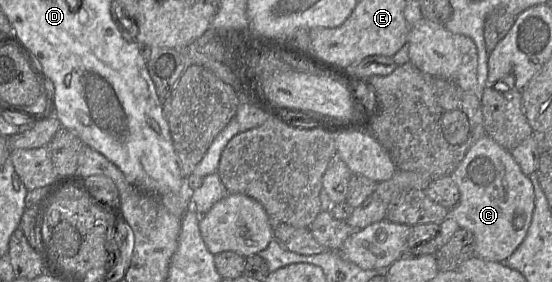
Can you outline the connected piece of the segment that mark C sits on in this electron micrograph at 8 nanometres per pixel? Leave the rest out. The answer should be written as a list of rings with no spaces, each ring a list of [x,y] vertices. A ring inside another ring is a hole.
[[[484,134],[451,173],[460,192],[458,204],[450,210],[460,228],[470,231],[475,240],[474,255],[481,259],[504,262],[527,235],[535,207],[533,185],[510,151]]]

